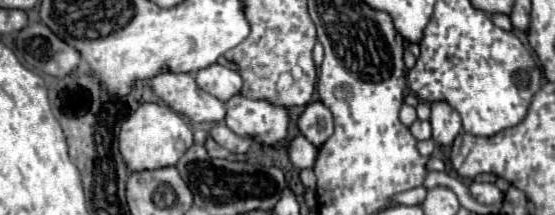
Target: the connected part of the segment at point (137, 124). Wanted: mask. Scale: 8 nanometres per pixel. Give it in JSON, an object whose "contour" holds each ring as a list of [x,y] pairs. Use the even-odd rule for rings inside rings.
{"contour":[[[142,104],[130,118],[122,122],[118,140],[120,140],[120,154],[130,172],[174,166],[186,152],[186,148],[194,144],[192,128],[184,122],[180,114],[176,114],[166,104]]]}

